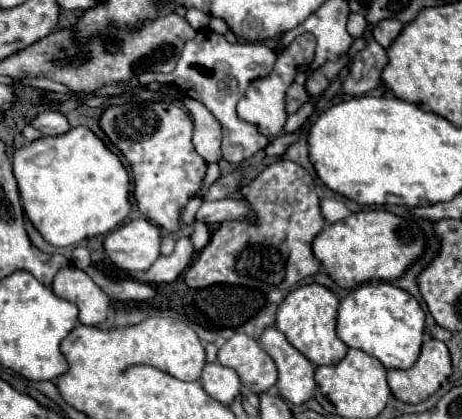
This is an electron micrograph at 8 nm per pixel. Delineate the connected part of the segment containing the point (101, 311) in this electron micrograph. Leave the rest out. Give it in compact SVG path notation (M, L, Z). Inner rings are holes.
M75 266L61 268L51 288L59 298L65 298L77 304L81 324L97 326L105 322L107 308L109 308L109 296L89 278L87 272Z

